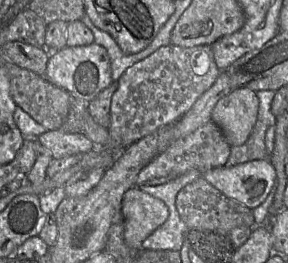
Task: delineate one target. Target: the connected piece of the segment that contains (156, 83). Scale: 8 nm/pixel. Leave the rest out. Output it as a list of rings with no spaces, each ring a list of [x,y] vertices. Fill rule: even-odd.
[[[210,45],[194,47],[162,46],[148,57],[134,63],[120,76],[118,88],[112,95],[110,126],[108,127],[111,143],[110,146],[104,148],[121,152],[135,141],[174,123],[212,86],[220,71],[214,61]]]

